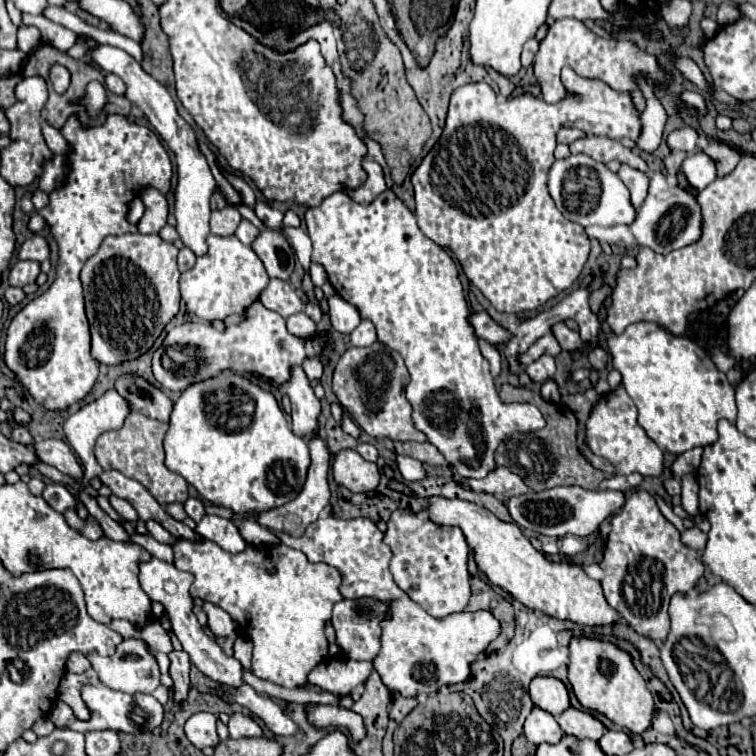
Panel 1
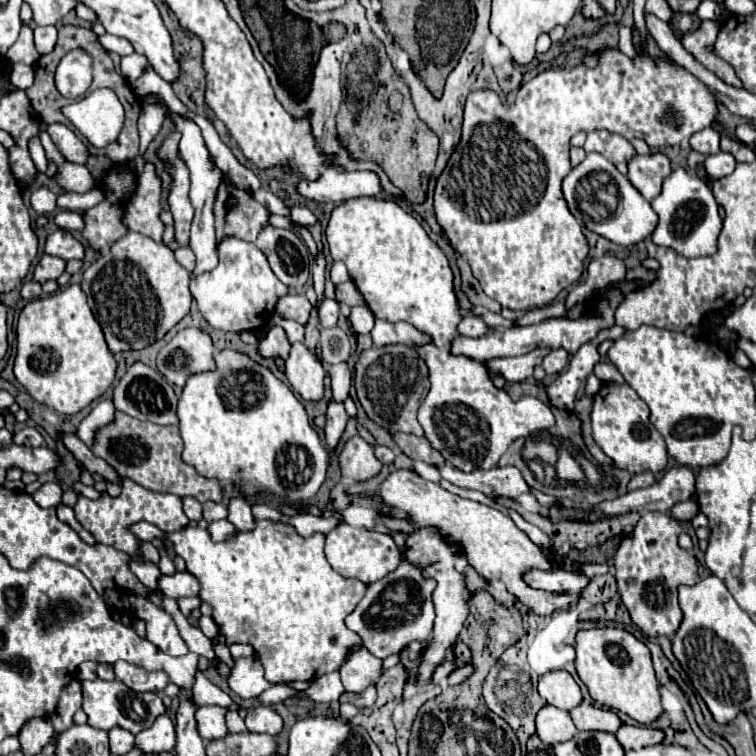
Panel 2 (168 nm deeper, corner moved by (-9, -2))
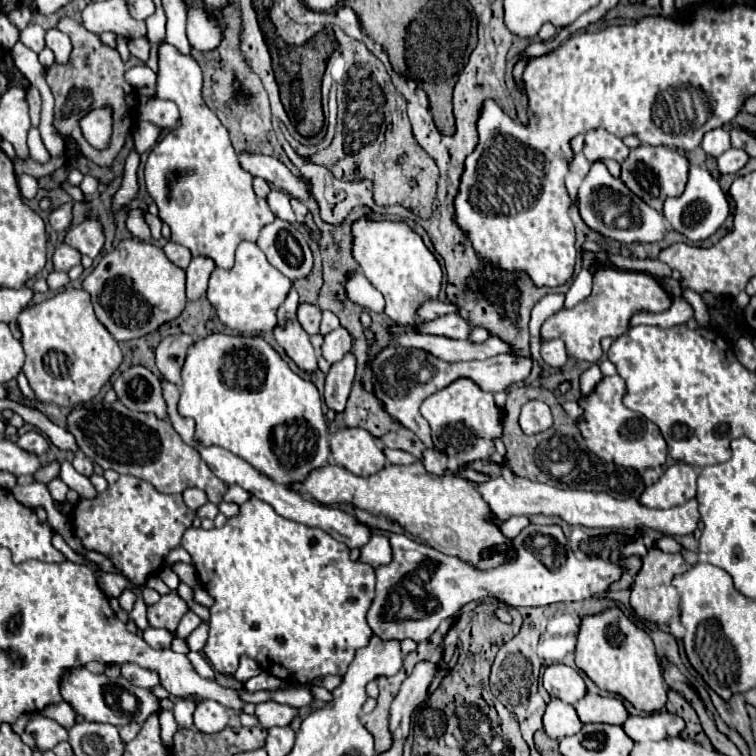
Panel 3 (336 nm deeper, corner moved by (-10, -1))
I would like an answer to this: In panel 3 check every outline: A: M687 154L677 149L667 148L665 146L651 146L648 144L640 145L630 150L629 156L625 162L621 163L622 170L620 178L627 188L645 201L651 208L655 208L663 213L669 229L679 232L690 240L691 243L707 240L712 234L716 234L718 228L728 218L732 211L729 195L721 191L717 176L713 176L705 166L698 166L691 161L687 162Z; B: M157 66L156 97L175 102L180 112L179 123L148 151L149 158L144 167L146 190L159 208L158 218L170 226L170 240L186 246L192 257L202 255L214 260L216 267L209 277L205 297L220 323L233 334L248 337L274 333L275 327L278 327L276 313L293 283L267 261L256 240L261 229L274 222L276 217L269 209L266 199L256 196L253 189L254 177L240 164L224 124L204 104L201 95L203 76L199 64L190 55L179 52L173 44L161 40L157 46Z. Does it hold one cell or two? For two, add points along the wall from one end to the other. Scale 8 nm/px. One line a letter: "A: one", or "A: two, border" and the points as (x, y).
A: two, border (691, 162), (682, 191), (676, 196), (669, 196), (662, 204), (662, 211)
B: two, border (255, 243), (243, 240), (235, 248), (231, 266), (229, 268), (216, 267)

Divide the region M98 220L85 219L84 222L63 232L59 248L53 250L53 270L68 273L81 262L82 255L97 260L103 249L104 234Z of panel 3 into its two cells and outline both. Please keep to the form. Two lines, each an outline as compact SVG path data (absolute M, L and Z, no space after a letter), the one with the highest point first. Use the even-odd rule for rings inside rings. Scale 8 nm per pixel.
M85 219L84 222L73 226L63 232L60 242L78 250L81 255L97 260L100 251L103 249L104 234L102 225L98 220Z
M59 242L59 248L55 246L53 250L53 270L68 273L71 268L81 262L81 253L71 246Z

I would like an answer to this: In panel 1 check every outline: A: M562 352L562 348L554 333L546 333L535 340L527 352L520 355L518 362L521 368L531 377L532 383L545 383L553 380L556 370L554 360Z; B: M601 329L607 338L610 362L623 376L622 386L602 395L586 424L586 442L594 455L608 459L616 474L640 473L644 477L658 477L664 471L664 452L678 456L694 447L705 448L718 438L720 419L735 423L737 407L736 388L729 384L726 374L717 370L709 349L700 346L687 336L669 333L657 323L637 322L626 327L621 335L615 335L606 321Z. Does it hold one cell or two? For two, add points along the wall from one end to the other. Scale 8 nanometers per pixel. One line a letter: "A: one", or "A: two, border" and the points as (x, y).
A: two, border (553, 358), (549, 354), (542, 354), (523, 368)
B: two, border (622, 385), (636, 408), (636, 422), (663, 452)

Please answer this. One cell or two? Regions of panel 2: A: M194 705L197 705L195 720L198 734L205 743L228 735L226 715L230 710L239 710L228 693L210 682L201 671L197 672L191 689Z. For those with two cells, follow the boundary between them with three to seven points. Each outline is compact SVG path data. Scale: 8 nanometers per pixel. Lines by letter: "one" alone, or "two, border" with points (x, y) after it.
A: two, border (234, 704), (227, 706), (203, 705), (197, 708)

